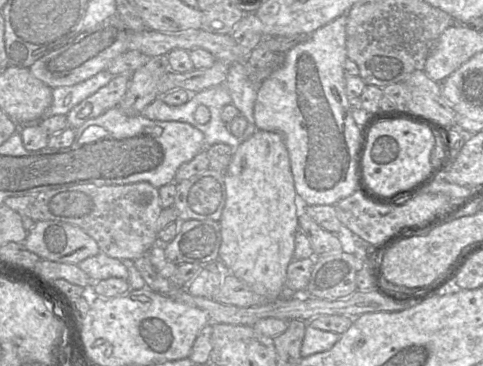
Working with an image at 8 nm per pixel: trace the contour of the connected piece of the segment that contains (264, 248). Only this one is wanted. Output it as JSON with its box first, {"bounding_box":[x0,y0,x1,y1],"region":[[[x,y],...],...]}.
{"bounding_box":[219,130,307,299],"region":[[[257,130],[234,149],[224,172],[224,183],[226,202],[219,220],[222,237],[219,259],[234,276],[246,282],[256,293],[266,299],[277,299],[283,296],[287,267],[294,259],[299,209],[307,205],[295,190],[289,155],[282,136],[276,132]]]}

